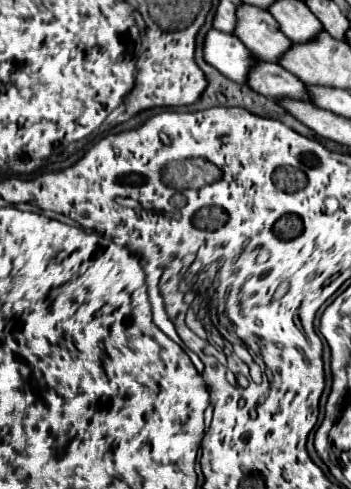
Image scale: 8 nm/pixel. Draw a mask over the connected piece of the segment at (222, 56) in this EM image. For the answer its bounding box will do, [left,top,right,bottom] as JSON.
[204,29,252,83]

